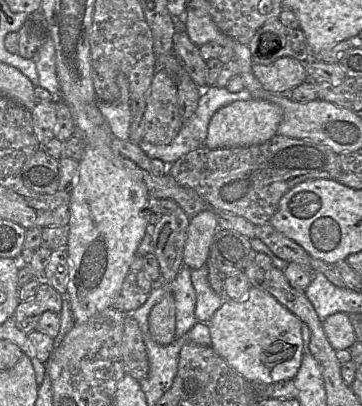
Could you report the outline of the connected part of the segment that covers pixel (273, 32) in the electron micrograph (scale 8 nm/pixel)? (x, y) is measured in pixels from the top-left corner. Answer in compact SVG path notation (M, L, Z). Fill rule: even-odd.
M278 18L268 20L258 30L258 58L267 59L267 53L282 50L283 57L293 57L301 62L311 59L310 46L301 28L290 28Z

